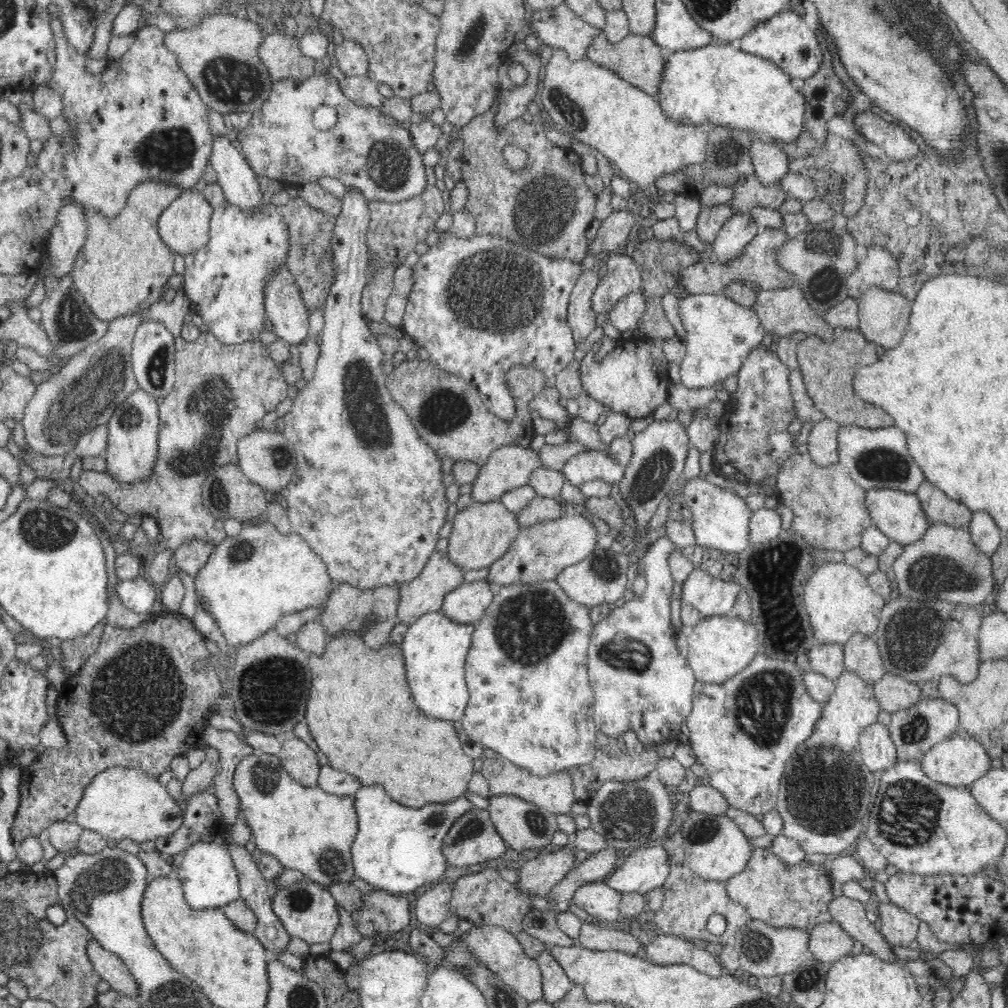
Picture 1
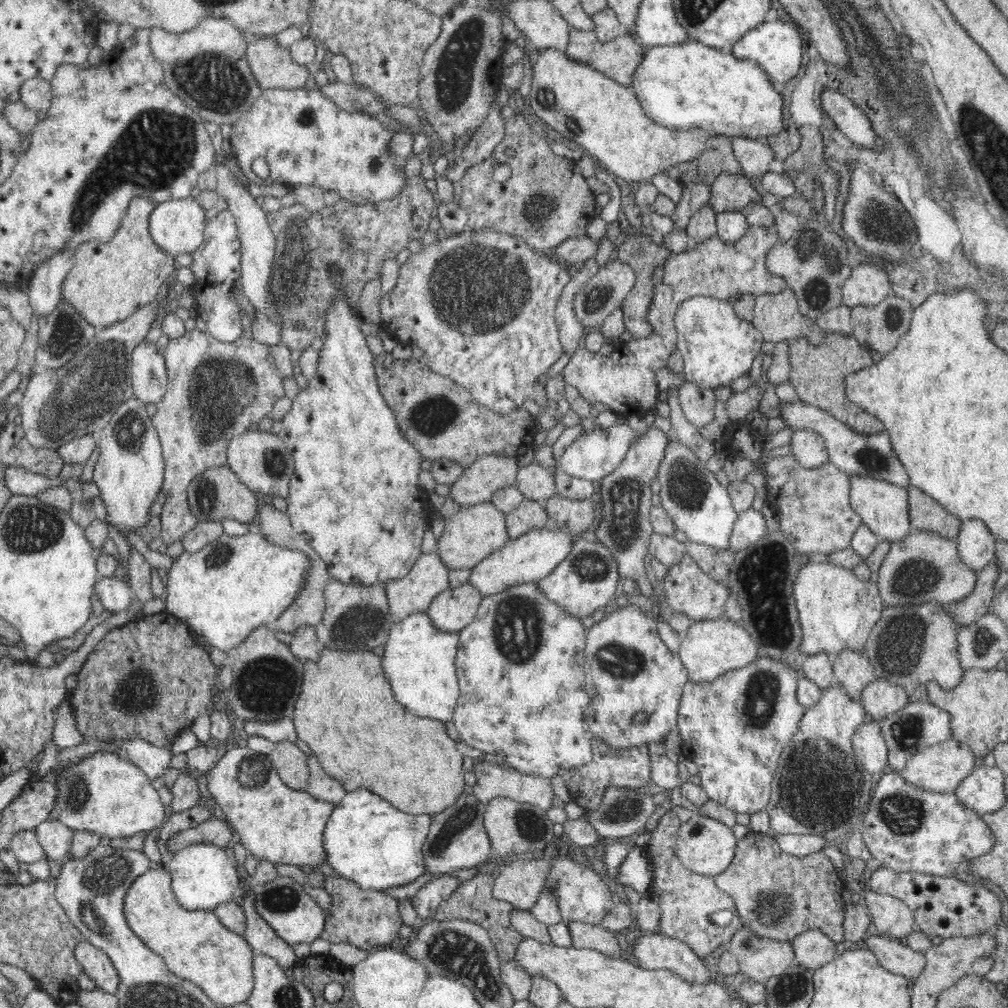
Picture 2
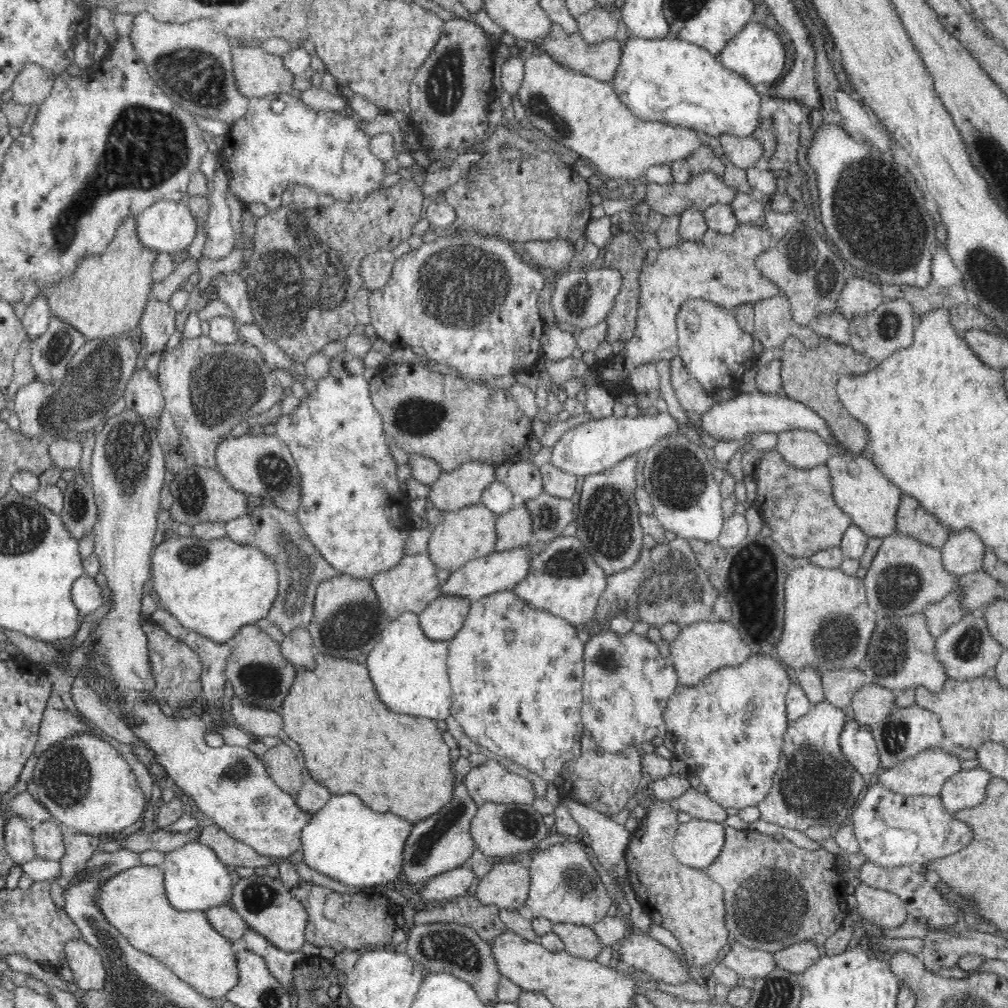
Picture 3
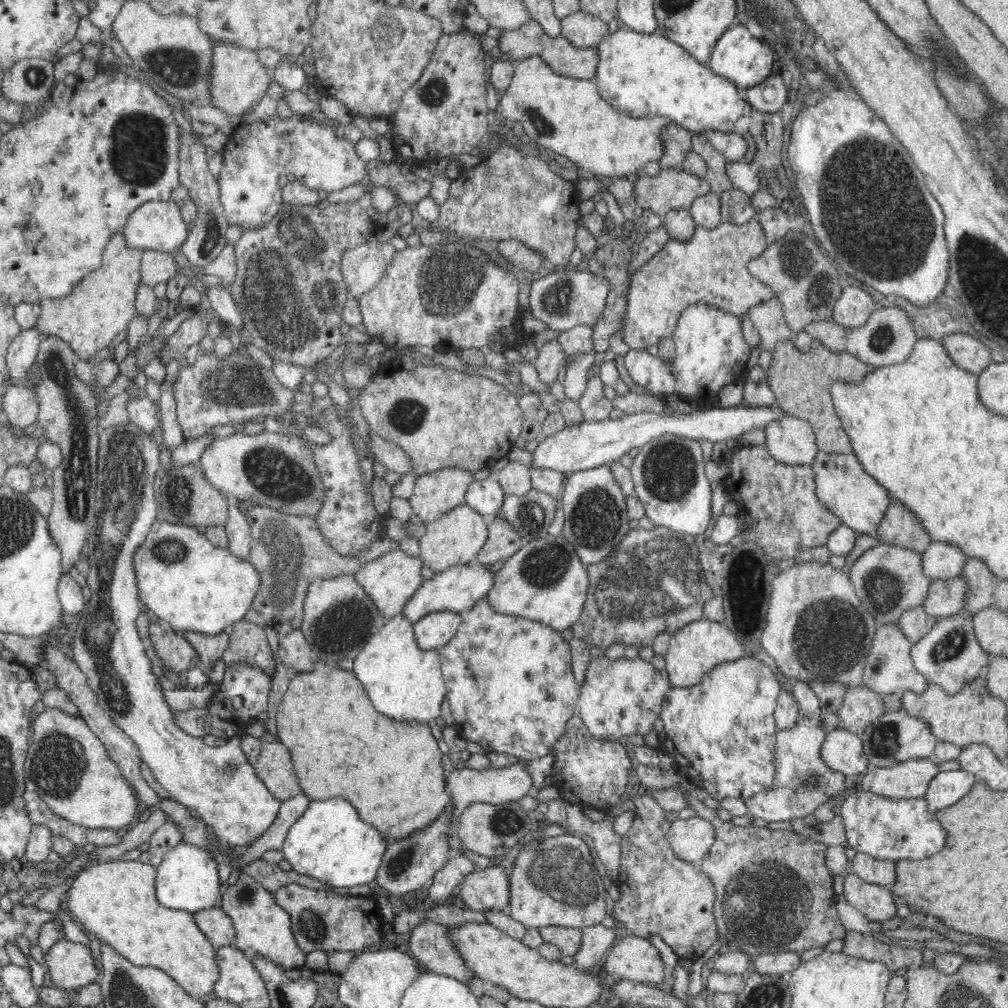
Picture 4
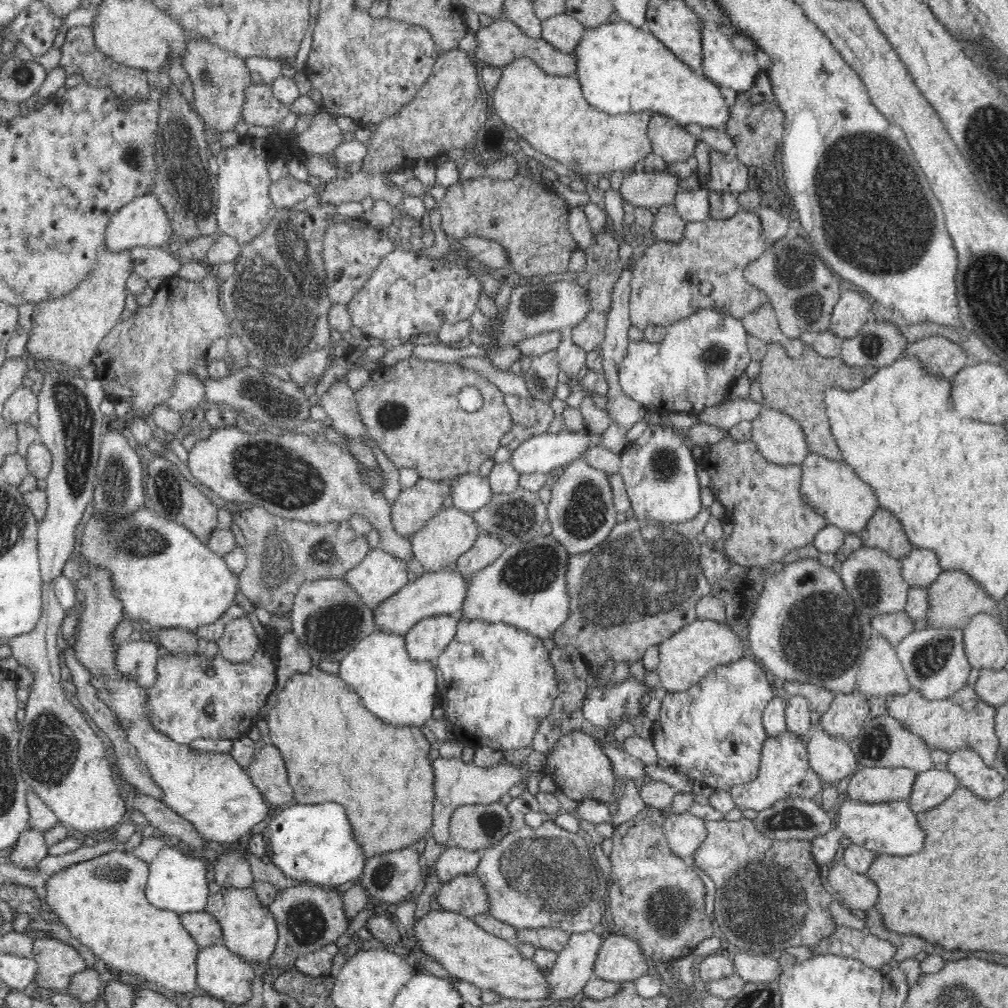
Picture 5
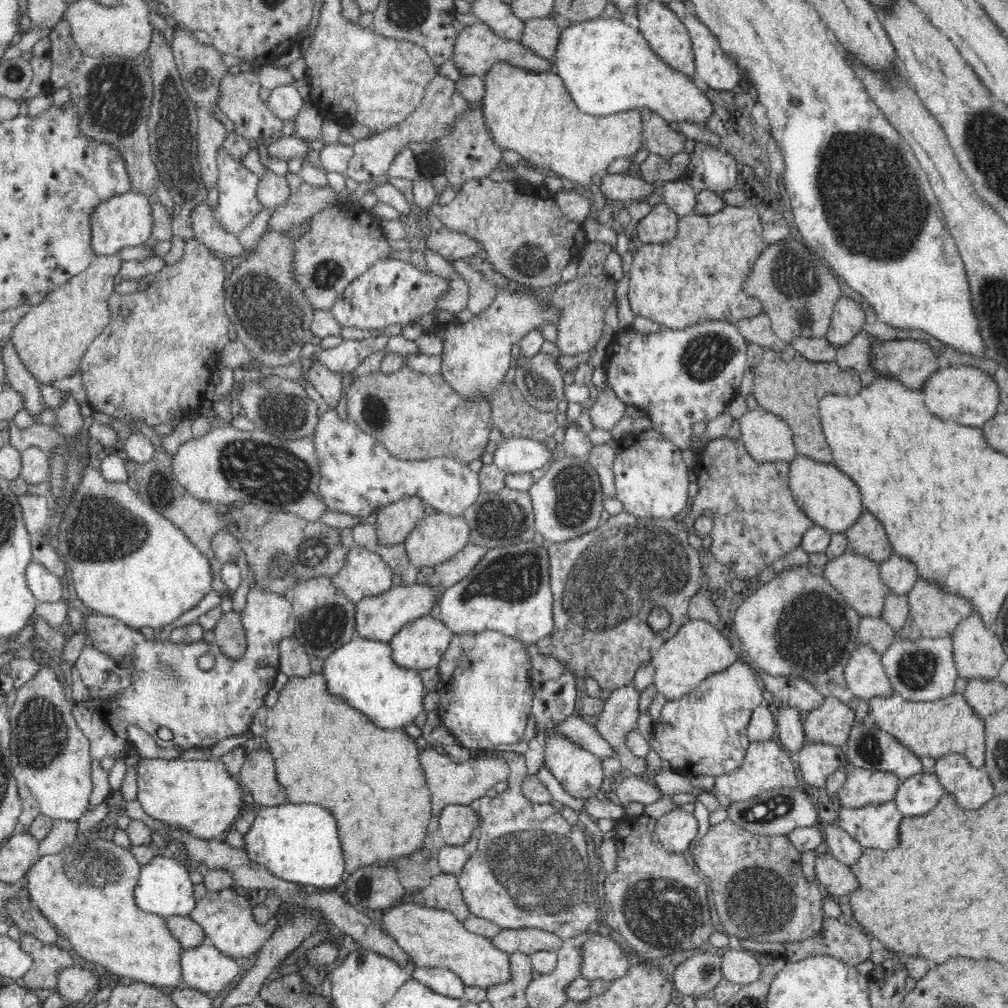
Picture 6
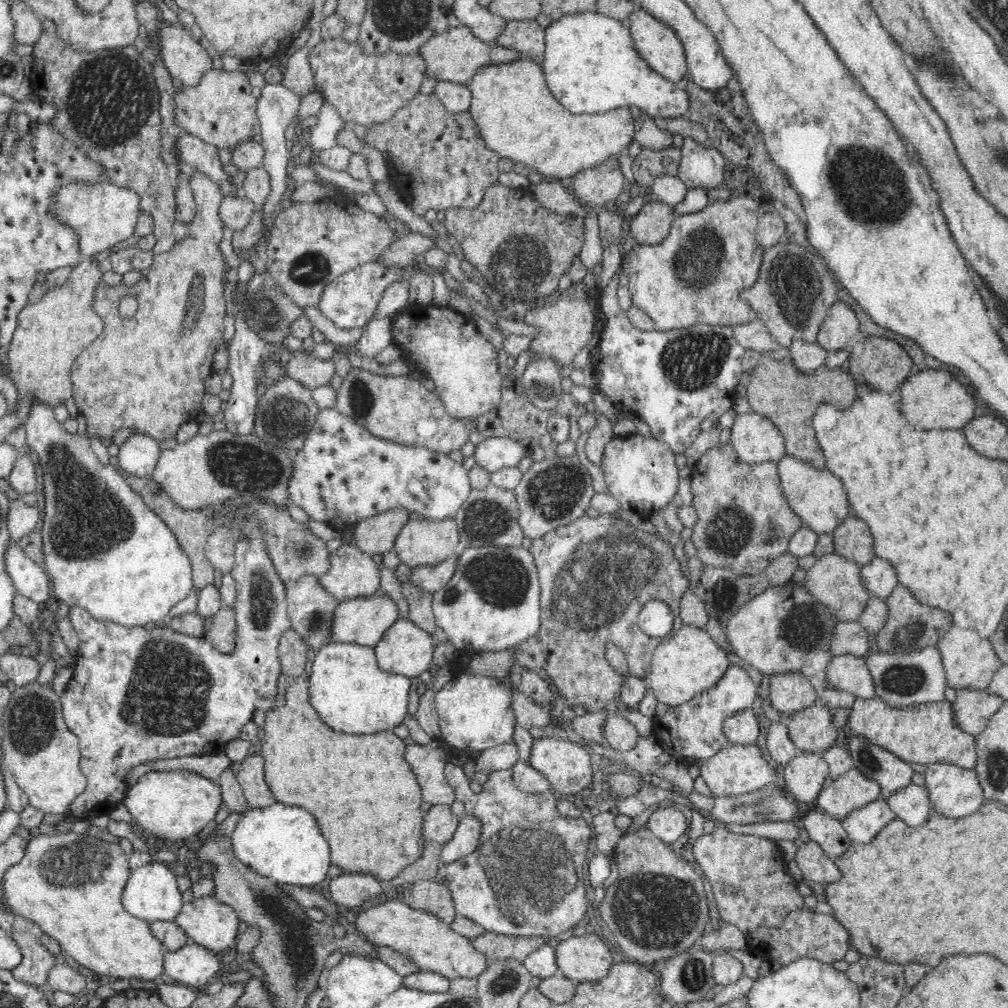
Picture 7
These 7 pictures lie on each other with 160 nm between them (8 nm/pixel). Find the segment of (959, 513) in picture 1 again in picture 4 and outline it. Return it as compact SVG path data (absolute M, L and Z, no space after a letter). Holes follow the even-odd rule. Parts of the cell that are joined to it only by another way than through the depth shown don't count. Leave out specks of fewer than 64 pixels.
M893 500L874 536L882 544L892 544L923 554L931 544L926 527L908 508Z

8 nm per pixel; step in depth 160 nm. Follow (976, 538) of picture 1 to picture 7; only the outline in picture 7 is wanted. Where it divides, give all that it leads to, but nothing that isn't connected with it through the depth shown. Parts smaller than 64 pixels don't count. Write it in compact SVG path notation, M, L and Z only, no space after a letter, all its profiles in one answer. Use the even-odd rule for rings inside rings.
M875 557L872 562L862 565L860 577L862 577L862 585L868 589L870 596L881 599L888 598L892 590L899 585L894 565L880 557Z

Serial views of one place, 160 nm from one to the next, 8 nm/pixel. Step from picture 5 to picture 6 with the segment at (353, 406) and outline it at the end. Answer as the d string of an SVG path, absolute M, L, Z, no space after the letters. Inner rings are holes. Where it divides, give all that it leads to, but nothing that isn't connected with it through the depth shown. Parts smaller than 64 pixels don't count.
M314 359L310 364L307 374L302 376L304 384L312 383L314 388L324 398L323 402L336 408L342 394L342 376L337 372L322 364L318 359Z

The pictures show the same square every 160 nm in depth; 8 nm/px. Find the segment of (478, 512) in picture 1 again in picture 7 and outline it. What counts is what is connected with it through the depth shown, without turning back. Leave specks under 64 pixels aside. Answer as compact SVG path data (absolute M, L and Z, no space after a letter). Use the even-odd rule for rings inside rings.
M453 518L442 521L412 520L400 530L393 550L400 561L412 568L435 565L457 555L460 544Z

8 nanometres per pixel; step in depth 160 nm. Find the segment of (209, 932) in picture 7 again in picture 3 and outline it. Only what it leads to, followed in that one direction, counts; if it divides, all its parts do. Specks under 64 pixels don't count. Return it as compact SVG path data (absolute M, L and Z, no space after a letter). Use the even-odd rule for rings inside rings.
M255 874L236 878L228 904L246 921L247 928L264 936L274 947L286 953L301 950L305 941L304 928L308 922L308 913L280 879Z

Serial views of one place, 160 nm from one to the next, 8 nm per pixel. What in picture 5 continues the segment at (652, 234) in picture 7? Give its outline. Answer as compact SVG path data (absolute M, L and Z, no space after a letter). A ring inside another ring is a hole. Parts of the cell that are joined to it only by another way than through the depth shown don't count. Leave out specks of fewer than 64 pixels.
M664 205L657 209L648 233L653 234L657 242L680 242L684 238L686 223L674 205Z

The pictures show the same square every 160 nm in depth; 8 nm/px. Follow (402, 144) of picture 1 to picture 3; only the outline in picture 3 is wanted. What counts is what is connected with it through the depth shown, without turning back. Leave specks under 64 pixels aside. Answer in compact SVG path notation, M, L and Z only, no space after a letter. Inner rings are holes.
M290 92L251 98L246 114L231 124L230 131L225 135L222 167L228 177L226 185L241 206L261 202L269 210L282 208L281 196L290 182L297 186L308 185L315 194L333 196L337 202L360 201L369 193L380 190L380 184L386 176L385 161L372 154L370 140L371 137L358 127L352 117L328 109L314 111L302 99L290 95Z

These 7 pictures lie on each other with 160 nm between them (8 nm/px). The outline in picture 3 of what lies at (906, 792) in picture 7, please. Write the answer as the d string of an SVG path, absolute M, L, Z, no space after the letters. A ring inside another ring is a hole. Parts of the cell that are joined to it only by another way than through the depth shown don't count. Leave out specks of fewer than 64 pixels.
M980 767L961 770L944 782L940 799L946 810L953 814L964 808L974 808L984 802L986 786L991 779L990 773Z

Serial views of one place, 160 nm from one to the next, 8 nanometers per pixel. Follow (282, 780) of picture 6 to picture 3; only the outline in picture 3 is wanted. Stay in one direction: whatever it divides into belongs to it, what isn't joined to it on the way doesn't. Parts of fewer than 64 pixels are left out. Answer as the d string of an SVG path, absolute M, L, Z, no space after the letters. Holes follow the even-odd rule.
M316 653L313 669L296 669L292 688L282 700L280 715L284 721L283 734L297 742L304 752L308 773L320 785L328 787L332 796L354 792L370 809L380 813L394 813L414 825L432 814L439 813L453 797L455 781L450 747L446 745L437 721L394 714L392 710L388 710L376 694L366 663L360 663L355 658L343 659ZM366 786L380 786L382 790L350 790Z

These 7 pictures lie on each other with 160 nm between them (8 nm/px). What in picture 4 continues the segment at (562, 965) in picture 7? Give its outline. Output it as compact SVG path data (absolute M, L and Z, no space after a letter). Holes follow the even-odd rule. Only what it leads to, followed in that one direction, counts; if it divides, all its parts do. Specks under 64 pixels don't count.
M621 933L602 960L602 973L608 979L630 980L663 986L665 965L654 945L648 939L634 934Z

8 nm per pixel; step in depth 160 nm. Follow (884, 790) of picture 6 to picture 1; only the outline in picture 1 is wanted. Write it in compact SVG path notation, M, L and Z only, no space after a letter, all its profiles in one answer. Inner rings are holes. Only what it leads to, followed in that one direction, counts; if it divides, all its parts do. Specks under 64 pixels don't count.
M959 731L950 739L945 739L940 743L935 743L933 747L922 756L920 762L922 771L936 780L936 782L946 783L946 785L957 787L968 787L978 778L992 769L990 756L986 752L986 747L978 742L974 737Z

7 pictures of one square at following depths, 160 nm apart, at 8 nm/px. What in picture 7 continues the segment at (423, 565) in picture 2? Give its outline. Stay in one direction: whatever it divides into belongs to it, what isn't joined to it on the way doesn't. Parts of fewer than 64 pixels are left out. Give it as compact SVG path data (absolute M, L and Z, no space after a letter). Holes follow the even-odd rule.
M342 545L338 550L329 554L330 568L328 572L318 577L322 587L330 591L339 602L358 597L371 597L380 592L380 570L373 556L362 553L356 545Z

